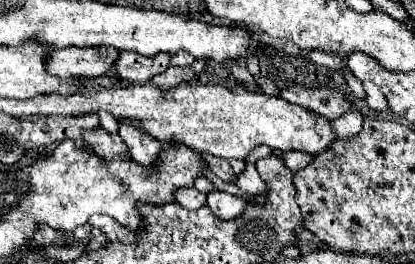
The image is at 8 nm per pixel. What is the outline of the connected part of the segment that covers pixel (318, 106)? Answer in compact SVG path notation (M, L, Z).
M292 86L292 88L280 90L280 98L306 106L310 112L318 112L326 120L336 120L340 114L352 108L352 104L346 100L342 92L334 92L328 88Z

